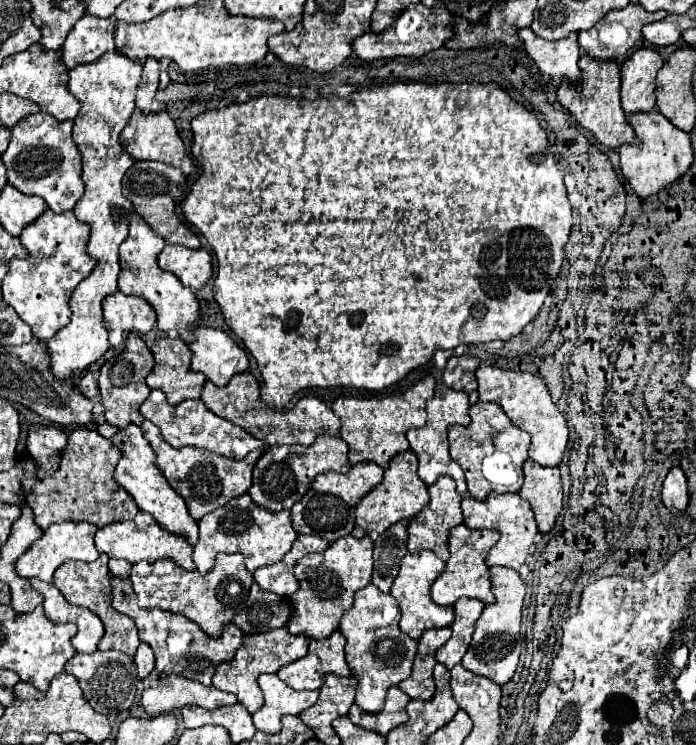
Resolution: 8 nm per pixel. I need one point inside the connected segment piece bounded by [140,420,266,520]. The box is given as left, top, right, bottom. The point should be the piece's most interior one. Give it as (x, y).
(206, 480)

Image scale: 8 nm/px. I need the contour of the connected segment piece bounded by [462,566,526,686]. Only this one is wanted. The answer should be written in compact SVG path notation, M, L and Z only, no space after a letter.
M496 566L490 570L492 576L492 592L496 596L494 604L484 606L476 630L468 648L468 654L462 658L462 666L474 674L482 674L496 684L506 684L518 666L518 656L520 656L520 612L522 612L522 600L526 592L526 584L518 576L516 570L506 568L506 566Z

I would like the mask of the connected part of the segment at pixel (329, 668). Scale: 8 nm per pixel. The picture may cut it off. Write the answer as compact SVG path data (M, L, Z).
M334 630L326 640L310 640L308 656L284 666L278 678L294 690L318 690L326 674L350 676L350 666L344 660L344 636Z

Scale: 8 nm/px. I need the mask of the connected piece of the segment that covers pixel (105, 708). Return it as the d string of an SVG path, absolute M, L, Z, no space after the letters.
M96 650L94 654L76 654L66 664L66 672L74 674L80 680L84 698L100 714L114 714L114 712L128 710L134 702L138 674L136 674L136 664L128 654L114 652L114 650L112 652Z

